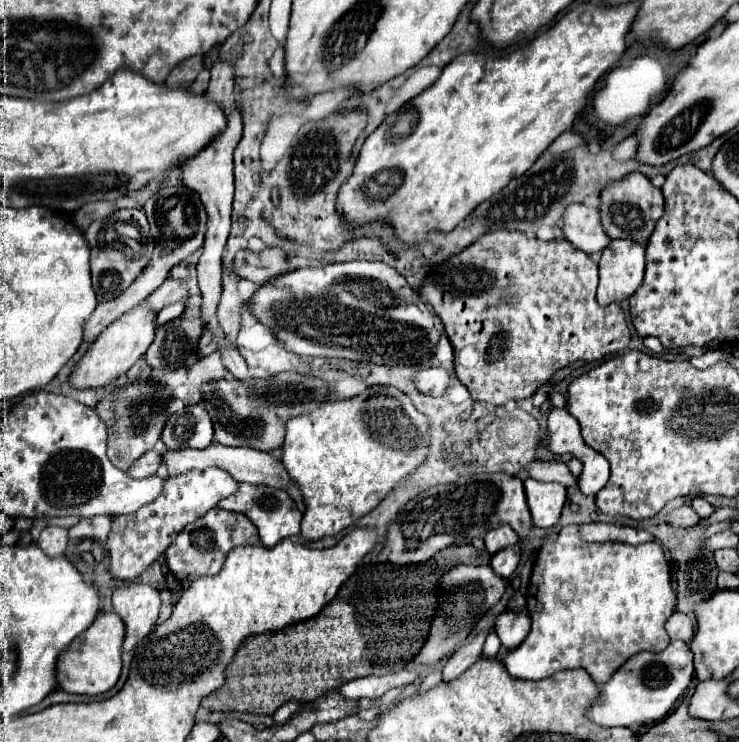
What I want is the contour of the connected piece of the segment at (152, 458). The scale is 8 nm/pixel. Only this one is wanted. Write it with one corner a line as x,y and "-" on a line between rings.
149,450
147,454
143,454
143,458
135,460
133,466
127,470
127,476
131,478
147,478
157,474
157,468
161,466
161,454
155,450

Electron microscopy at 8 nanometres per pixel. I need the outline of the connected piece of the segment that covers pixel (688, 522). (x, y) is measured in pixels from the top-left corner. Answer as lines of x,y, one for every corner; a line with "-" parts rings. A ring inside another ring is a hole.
687,504
679,506
677,510
673,510
673,512
669,514
669,524
675,526
675,528
691,528
691,526
695,526
699,520
701,520
701,518
697,516
697,512
695,512
691,506
687,506

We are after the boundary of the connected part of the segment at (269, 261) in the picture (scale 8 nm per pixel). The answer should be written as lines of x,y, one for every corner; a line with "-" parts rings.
267,248
261,252
251,252
251,250
241,250
233,258
233,272
243,278
251,280
255,284
263,284
269,278
275,278
287,270
293,270
281,248

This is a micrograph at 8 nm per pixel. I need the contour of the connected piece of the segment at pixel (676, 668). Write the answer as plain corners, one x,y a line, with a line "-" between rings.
671,642
663,652
639,652
627,660
613,678
601,686
601,696
589,710
589,718
601,726
639,726
657,722
689,688
693,680
693,652
685,642

